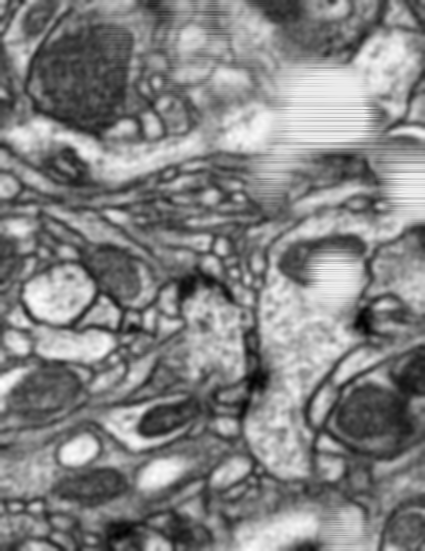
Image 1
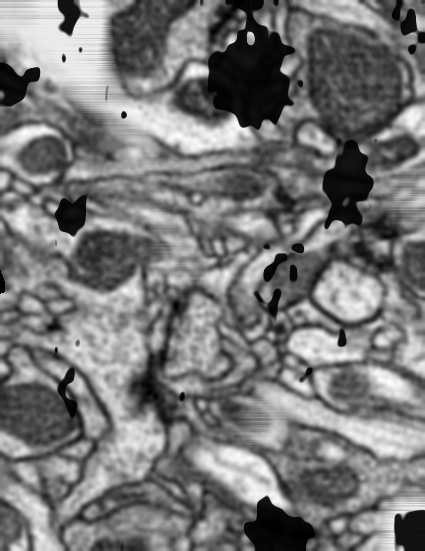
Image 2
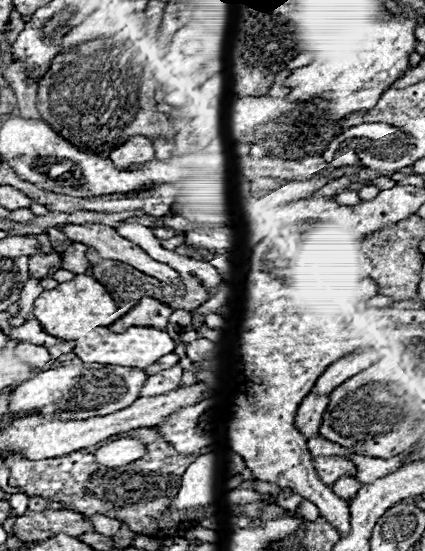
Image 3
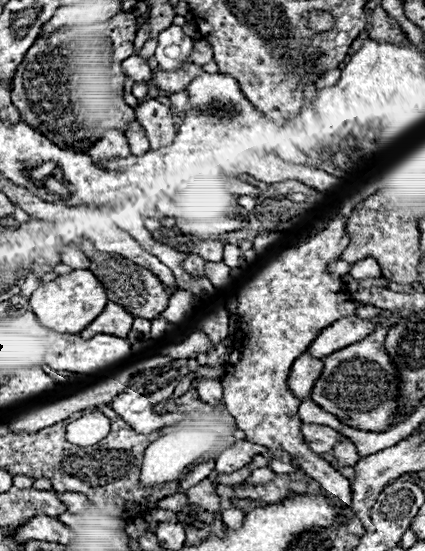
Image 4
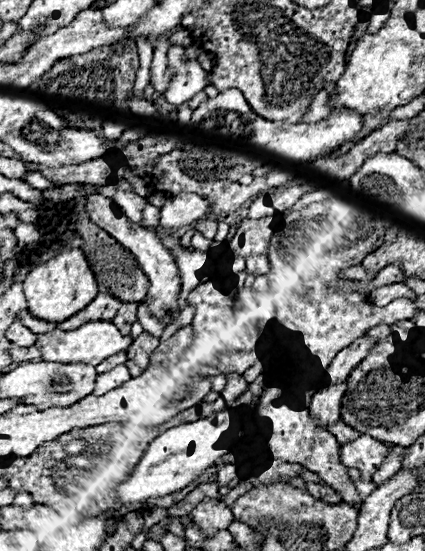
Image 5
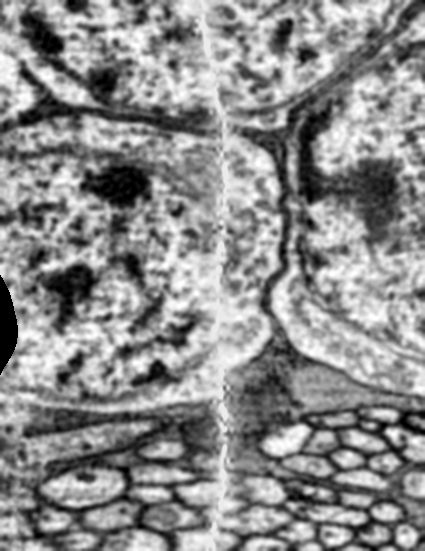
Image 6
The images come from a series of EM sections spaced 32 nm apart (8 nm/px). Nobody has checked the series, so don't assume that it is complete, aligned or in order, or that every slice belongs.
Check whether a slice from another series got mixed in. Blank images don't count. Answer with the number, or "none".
6

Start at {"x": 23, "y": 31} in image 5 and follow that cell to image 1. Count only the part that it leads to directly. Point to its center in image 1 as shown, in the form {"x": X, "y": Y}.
{"x": 40, "y": 12}

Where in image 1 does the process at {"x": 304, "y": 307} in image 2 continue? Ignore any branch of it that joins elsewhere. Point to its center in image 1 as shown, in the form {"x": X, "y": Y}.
{"x": 105, "y": 312}

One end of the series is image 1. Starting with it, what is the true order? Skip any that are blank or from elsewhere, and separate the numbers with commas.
1, 4, 3, 2, 5

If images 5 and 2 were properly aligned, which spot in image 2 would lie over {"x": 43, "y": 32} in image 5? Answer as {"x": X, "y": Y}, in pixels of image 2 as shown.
{"x": 383, "y": 7}

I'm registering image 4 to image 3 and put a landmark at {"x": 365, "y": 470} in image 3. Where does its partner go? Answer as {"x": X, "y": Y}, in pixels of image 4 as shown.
{"x": 363, "y": 444}

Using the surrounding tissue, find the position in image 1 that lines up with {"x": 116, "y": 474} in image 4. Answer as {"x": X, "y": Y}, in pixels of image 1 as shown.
{"x": 106, "y": 494}

